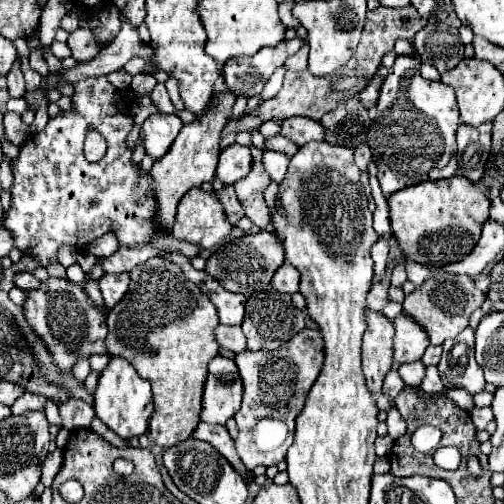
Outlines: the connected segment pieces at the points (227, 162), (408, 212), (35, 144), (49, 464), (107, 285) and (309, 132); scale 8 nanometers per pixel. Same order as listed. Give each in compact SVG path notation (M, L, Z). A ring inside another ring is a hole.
M238 143L228 145L220 153L216 177L224 185L234 185L238 179L246 177L248 169L250 169L250 159L252 159L252 155L250 155L250 149L248 147L242 147Z
M460 175L426 181L388 197L390 225L394 237L400 241L400 249L408 259L430 267L450 265L472 253L480 239L482 223L490 217L490 205L486 193Z
M88 77L74 83L72 109L58 113L48 121L44 131L34 133L20 147L20 157L12 161L14 185L10 189L12 205L6 213L6 229L14 235L14 245L24 253L32 253L42 267L56 259L56 251L62 243L76 249L84 249L90 241L102 237L104 233L114 233L120 247L142 247L154 243L156 237L166 237L166 229L156 225L158 201L152 187L152 175L144 173L138 163L132 163L132 151L128 147L128 135L134 127L134 117L128 113L130 105L120 105L114 99L116 89L106 77ZM96 129L108 143L106 155L98 163L88 163L84 159L82 147L86 133Z
M56 449L54 453L50 453L48 457L46 457L46 463L44 463L44 469L42 469L42 483L48 487L48 485L52 485L52 481L54 481L54 477L58 475L58 471L60 471L60 467L62 467L62 449Z
M122 273L122 275L102 275L100 277L100 291L102 291L104 303L108 307L114 307L124 297L124 293L128 291L128 285L130 285L128 273Z
M294 117L282 123L282 135L302 147L310 141L324 141L326 131L320 121L314 121L308 117Z

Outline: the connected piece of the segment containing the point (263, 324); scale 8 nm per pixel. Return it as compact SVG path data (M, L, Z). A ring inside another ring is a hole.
M268 287L268 289L258 291L258 293L248 297L246 315L244 315L244 321L242 321L242 331L248 339L250 351L258 351L258 349L274 351L282 343L292 339L296 333L300 333L302 329L304 329L304 313L294 307L290 295L282 295L276 289Z

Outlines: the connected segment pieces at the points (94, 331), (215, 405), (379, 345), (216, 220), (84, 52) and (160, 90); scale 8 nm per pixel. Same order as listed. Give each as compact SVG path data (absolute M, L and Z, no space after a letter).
M48 277L40 283L38 289L30 289L24 293L24 317L46 345L52 363L58 367L60 373L70 373L80 359L90 359L92 355L108 355L104 343L108 335L106 311L100 309L80 285L72 283L70 279Z
M216 355L208 365L208 379L202 397L200 419L206 423L226 425L242 405L242 377L232 359Z
M372 309L366 311L368 329L362 341L362 369L366 385L372 393L380 393L382 379L392 367L392 337L394 325L382 313Z
M194 187L178 205L172 235L176 239L192 241L204 249L210 249L222 241L230 229L232 225L220 205L218 195L214 191L202 191L200 187Z
M78 27L76 31L70 33L70 37L68 37L68 41L66 41L68 47L70 47L70 51L72 51L72 57L74 57L76 61L90 61L92 57L98 55L98 45L96 45L96 41L94 41L92 37L88 37L88 35L92 35L90 29Z
M156 83L154 91L150 93L150 99L158 105L158 107L172 107L172 101L168 97L168 91L164 87L164 83Z

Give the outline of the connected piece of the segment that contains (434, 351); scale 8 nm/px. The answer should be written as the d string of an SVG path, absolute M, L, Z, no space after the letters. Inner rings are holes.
M428 345L426 353L422 355L422 363L424 363L424 365L438 365L438 361L440 361L440 353L442 353L442 347Z

